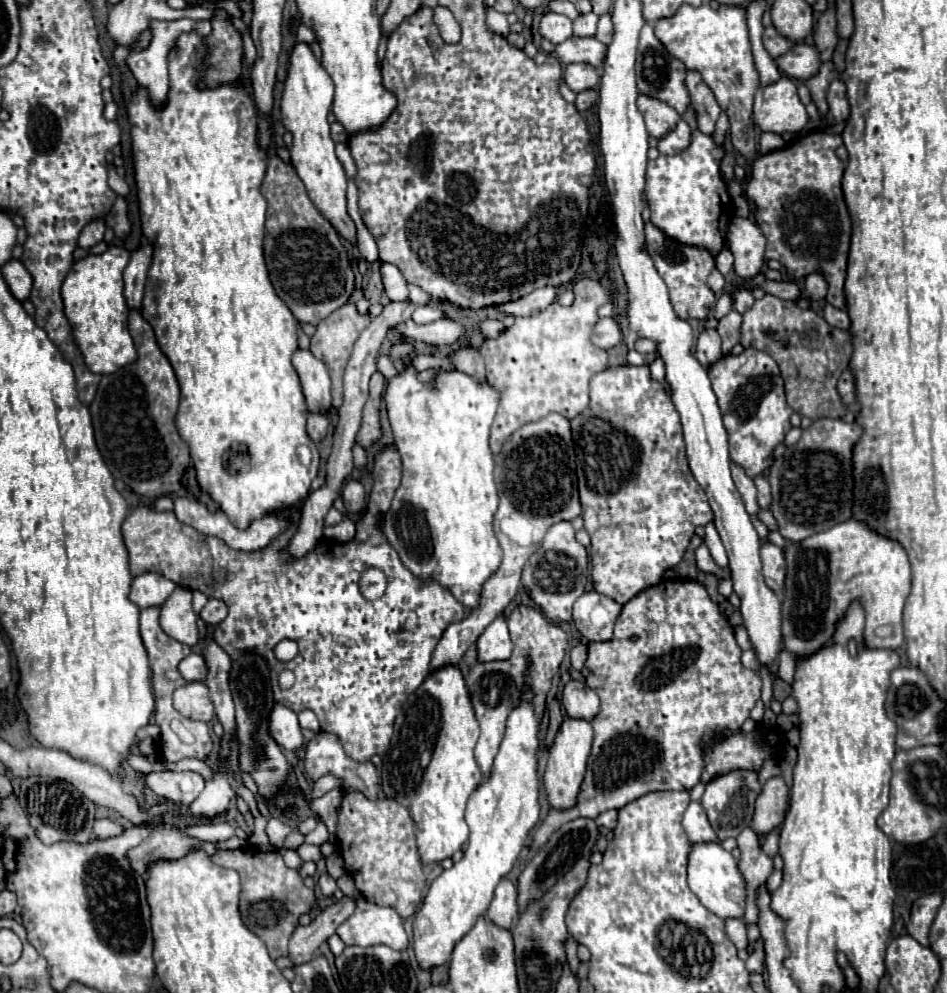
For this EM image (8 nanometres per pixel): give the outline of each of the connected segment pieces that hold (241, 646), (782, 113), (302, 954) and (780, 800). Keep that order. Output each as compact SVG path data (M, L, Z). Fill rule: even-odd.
M385 445L381 453L375 455L373 487L367 509L357 521L357 535L347 543L323 537L315 549L301 559L285 553L289 539L297 531L299 511L289 517L289 531L285 531L281 539L273 539L273 543L261 551L245 553L233 551L227 543L221 543L221 539L213 535L201 535L193 527L179 523L173 511L157 513L151 507L137 507L123 523L123 539L129 551L131 575L137 577L149 571L161 573L185 589L201 591L207 597L221 599L227 605L229 615L217 625L213 633L215 643L219 643L219 647L231 659L237 659L239 653L261 655L269 663L271 687L277 703L289 707L295 713L311 709L317 715L321 729L337 735L351 759L369 761L375 753L381 755L389 749L395 717L399 715L405 699L423 683L425 675L429 675L429 663L441 639L441 633L449 623L461 621L465 617L463 605L451 595L451 591L447 591L437 581L423 581L415 577L409 569L405 569L405 565L399 561L397 551L387 541L383 533L383 517L389 511L391 499L399 485L401 457L395 445ZM369 567L381 569L387 577L387 589L377 601L367 601L359 593L357 585L361 573ZM281 639L297 641L299 653L293 661L281 663L273 655L273 647ZM283 669L291 669L295 673L295 685L287 691L277 689L277 675Z
M789 77L759 87L753 103L753 121L761 131L771 133L797 133L801 131L809 117L805 105L797 95L797 87Z
M343 897L341 901L319 911L307 927L299 925L293 931L291 941L289 941L289 959L293 961L293 965L301 965L313 959L319 945L327 941L337 931L337 927L345 919L349 919L349 915L353 915L355 905L357 905L357 899Z
M771 777L755 803L755 817L751 829L755 833L771 833L785 821L787 811L787 795L789 787L783 777Z

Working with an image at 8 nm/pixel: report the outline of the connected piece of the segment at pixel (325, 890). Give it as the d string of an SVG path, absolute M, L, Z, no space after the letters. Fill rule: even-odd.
M323 873L323 875L319 875L319 889L321 889L323 895L333 895L333 891L337 889L337 883L331 875Z

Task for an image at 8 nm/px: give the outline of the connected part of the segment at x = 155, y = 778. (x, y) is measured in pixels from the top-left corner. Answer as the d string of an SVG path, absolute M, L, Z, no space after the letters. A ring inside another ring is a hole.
M159 771L159 773L149 773L145 779L147 787L159 795L167 797L173 803L179 805L189 805L197 795L203 791L205 781L201 775L193 771L183 771L183 773L173 773L173 771Z

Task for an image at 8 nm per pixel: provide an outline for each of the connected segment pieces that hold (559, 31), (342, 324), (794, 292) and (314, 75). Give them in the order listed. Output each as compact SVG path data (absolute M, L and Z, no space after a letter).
M547 11L539 21L539 33L541 33L541 37L545 37L557 45L573 35L573 23L565 15L557 15L557 13Z
M345 303L345 307L339 307L337 311L333 311L333 315L329 315L329 319L323 319L317 325L315 335L311 337L311 353L323 361L329 369L331 375L331 391L333 391L333 403L343 403L343 373L345 373L345 365L349 361L349 355L353 351L353 343L357 341L357 337L361 335L361 331L369 325L369 315L359 315L353 303Z
M761 273L747 285L747 287L761 287L765 293L771 293L779 299L787 299L787 301L797 301L801 297L799 287L793 281L767 281Z
M295 43L289 59L289 71L283 87L283 99L281 99L281 121L285 129L293 135L293 147L291 147L291 163L301 177L309 199L315 203L315 207L321 211L325 219L351 243L355 243L355 225L351 217L347 215L347 177L345 171L335 157L335 143L329 135L329 121L327 115L331 111L333 103L333 81L323 69L323 65L315 59L313 51L307 43Z

